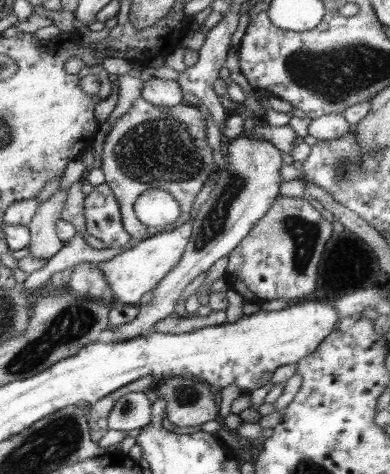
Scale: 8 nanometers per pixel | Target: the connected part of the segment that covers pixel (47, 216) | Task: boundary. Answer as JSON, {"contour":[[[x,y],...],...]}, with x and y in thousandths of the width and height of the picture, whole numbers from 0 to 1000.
{"contour":[[[149,399],[131,418],[100,428],[87,460],[69,477],[79,494],[74,540],[123,549],[162,521],[144,489],[144,470],[154,462],[174,407],[177,401]]]}

